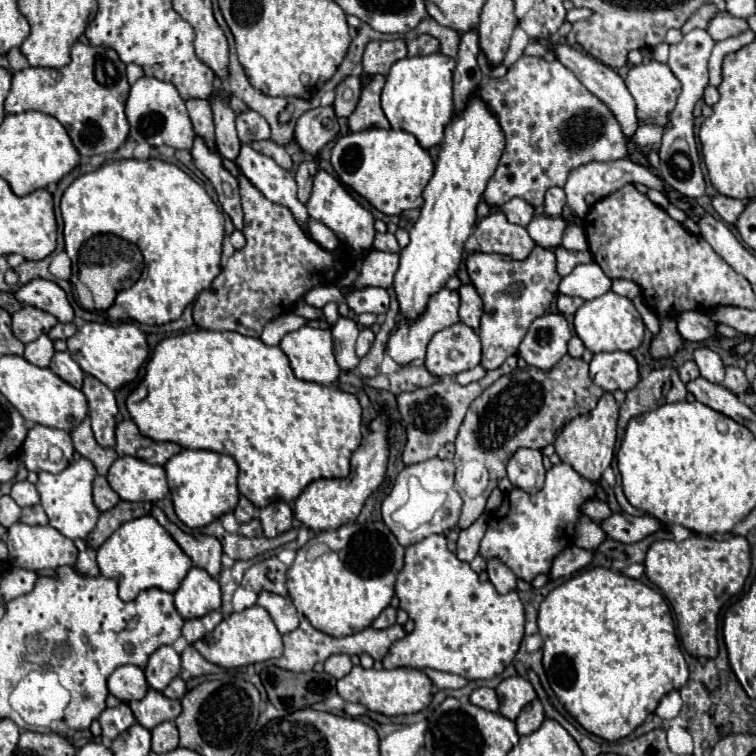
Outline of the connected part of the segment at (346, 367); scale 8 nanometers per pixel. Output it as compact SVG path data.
M338 316L336 324L332 326L332 338L334 338L336 362L344 372L352 372L358 366L358 356L354 352L354 344L358 338L356 322L350 318Z

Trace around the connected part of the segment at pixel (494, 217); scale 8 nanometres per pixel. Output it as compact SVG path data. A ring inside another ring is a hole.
M490 212L482 218L474 228L474 236L482 252L500 252L516 260L524 260L534 248L534 240L528 236L526 228L508 222L502 212Z

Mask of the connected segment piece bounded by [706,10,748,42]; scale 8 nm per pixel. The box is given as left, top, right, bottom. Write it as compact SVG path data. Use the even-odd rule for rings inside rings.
M718 10L716 14L714 14L714 18L708 22L708 34L716 40L716 42L720 42L720 40L726 40L726 38L730 38L730 36L736 36L738 32L742 32L742 30L746 30L748 28L748 24L746 24L746 20L742 20L742 18L734 18L734 16L730 16L728 12L724 12L724 10Z

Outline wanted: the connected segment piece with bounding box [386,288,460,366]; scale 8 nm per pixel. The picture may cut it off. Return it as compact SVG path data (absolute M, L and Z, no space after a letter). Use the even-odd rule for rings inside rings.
M442 288L440 292L432 294L424 312L418 316L418 318L400 318L400 322L396 324L396 328L390 332L388 336L388 342L386 342L386 354L400 366L406 366L410 364L412 360L420 358L424 360L426 356L426 346L430 342L430 338L442 330L442 328L448 328L452 324L456 324L460 318L458 318L458 306L460 306L460 298L458 298L458 292L456 290L448 290L448 288Z

